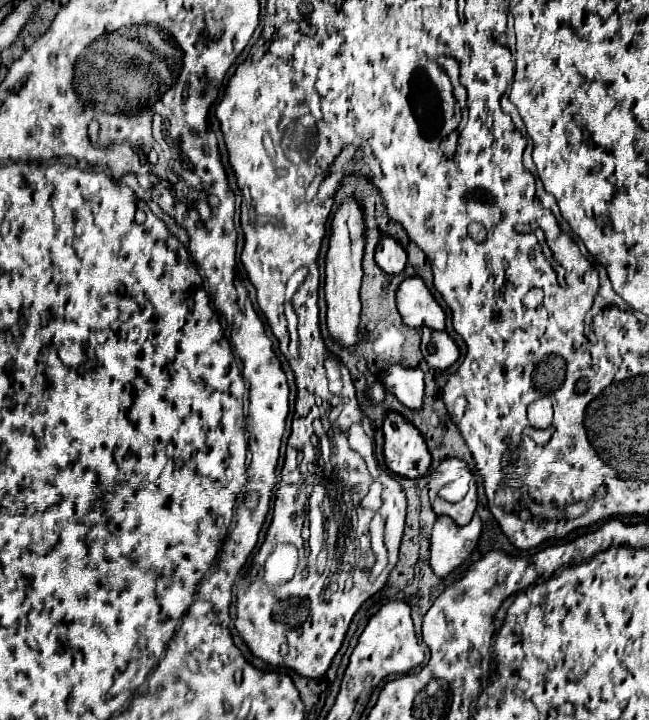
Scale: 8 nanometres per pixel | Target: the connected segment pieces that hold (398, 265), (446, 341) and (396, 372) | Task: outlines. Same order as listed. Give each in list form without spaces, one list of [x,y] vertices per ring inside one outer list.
[[[386,237],[376,247],[376,263],[386,275],[396,277],[406,267],[406,251],[392,237]]]
[[[422,327],[422,355],[432,369],[448,371],[460,357],[456,343],[448,337],[448,333],[434,333],[428,327]]]
[[[394,365],[378,379],[386,385],[386,391],[392,393],[404,407],[412,411],[422,409],[424,401],[424,373],[420,369],[408,369],[402,365]]]

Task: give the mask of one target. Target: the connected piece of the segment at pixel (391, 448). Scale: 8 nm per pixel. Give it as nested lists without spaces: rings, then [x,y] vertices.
[[[388,413],[384,419],[384,459],[394,475],[420,479],[428,473],[432,455],[414,425],[398,413]]]

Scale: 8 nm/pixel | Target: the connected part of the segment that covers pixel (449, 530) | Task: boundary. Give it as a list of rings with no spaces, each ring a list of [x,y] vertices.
[[[438,517],[430,535],[430,567],[436,577],[446,579],[450,573],[460,569],[472,555],[480,539],[480,517],[460,527],[450,517]]]

